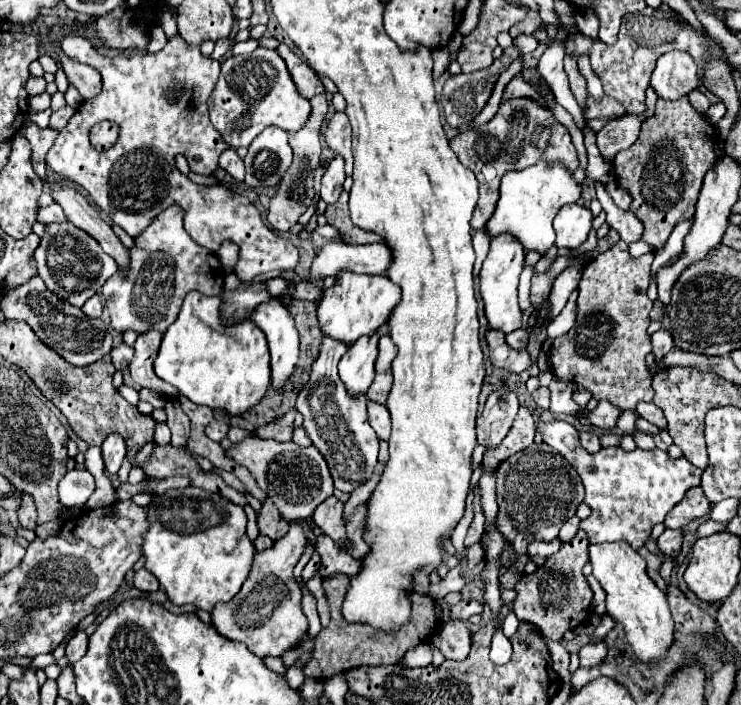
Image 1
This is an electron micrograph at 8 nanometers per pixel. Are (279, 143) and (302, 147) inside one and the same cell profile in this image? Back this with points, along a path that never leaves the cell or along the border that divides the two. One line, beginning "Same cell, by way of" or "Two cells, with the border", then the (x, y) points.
Two cells, with the border (278, 186), (281, 183), (281, 178), (284, 178), (285, 172), (287, 172), (289, 166), (291, 166), (294, 158), (293, 149), (289, 144), (289, 136)

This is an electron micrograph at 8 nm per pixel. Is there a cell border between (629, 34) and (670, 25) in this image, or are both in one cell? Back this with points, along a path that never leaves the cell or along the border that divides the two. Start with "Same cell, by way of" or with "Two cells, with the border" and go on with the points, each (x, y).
Same cell, by way of (650, 42)

